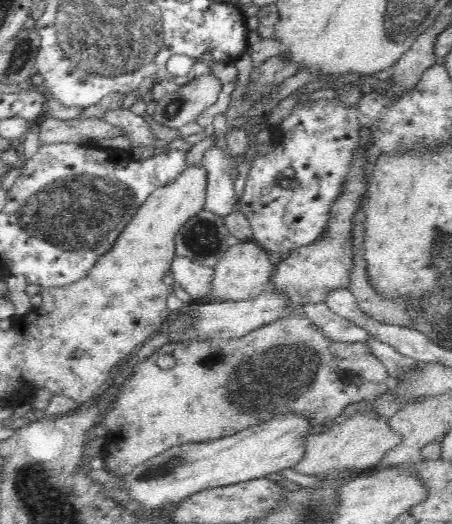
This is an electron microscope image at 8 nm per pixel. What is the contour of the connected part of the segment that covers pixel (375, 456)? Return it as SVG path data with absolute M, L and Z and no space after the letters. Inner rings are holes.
M378 412L356 415L341 424L334 423L330 430L319 430L307 436L303 442L304 458L293 469L313 477L336 475L338 472L372 471L388 450L394 450L400 439L400 434L394 433L388 420L380 417Z

